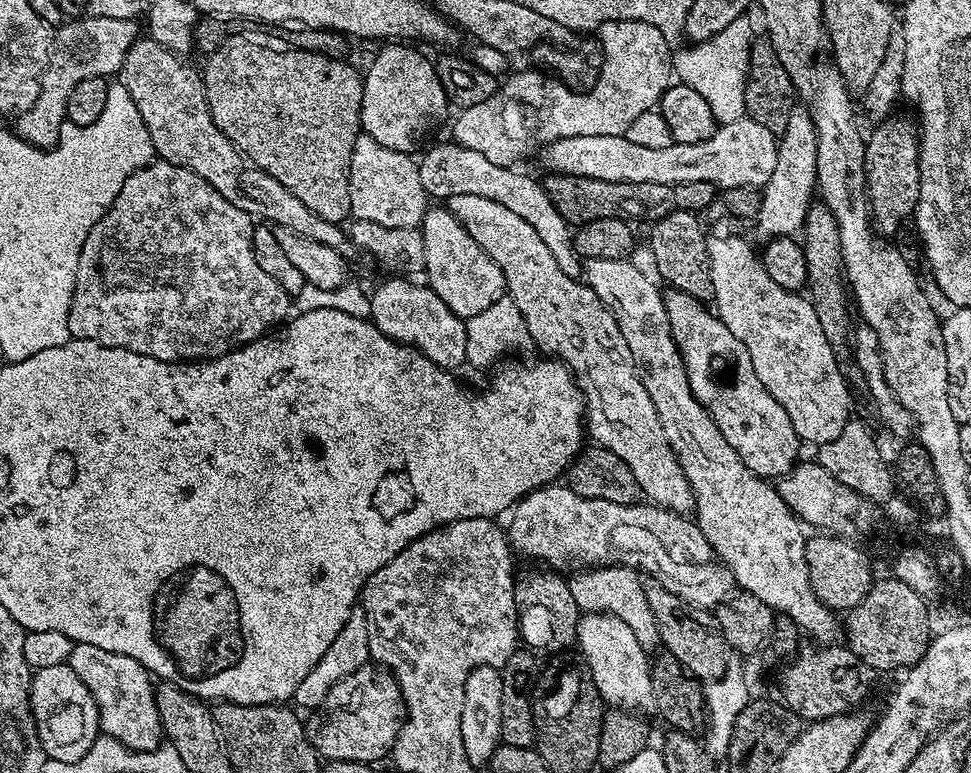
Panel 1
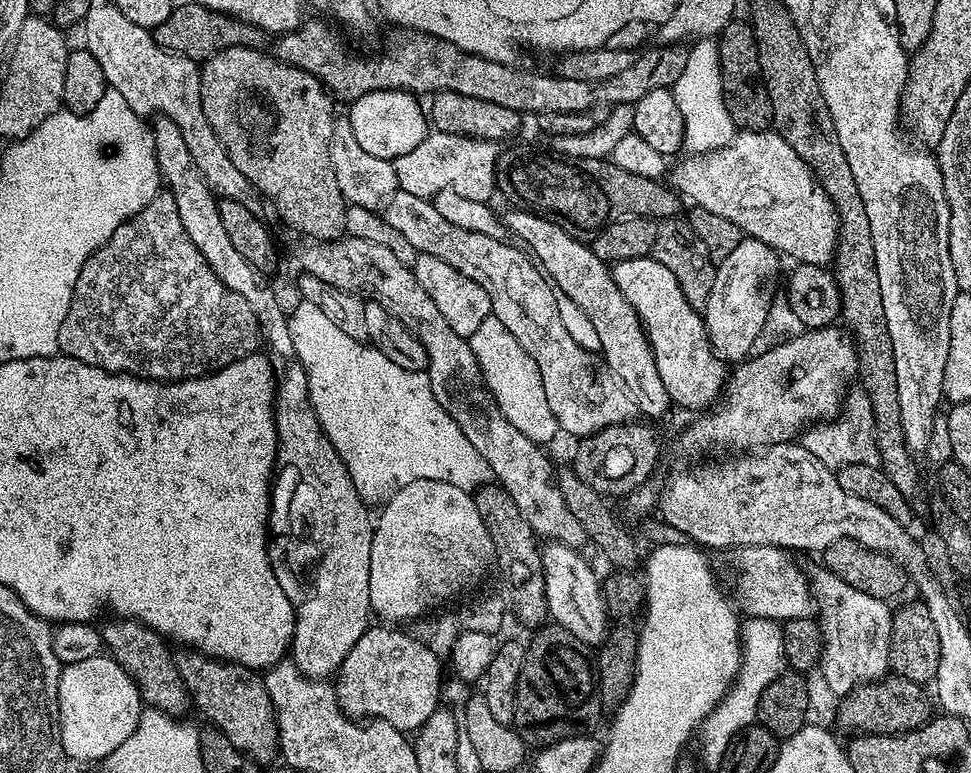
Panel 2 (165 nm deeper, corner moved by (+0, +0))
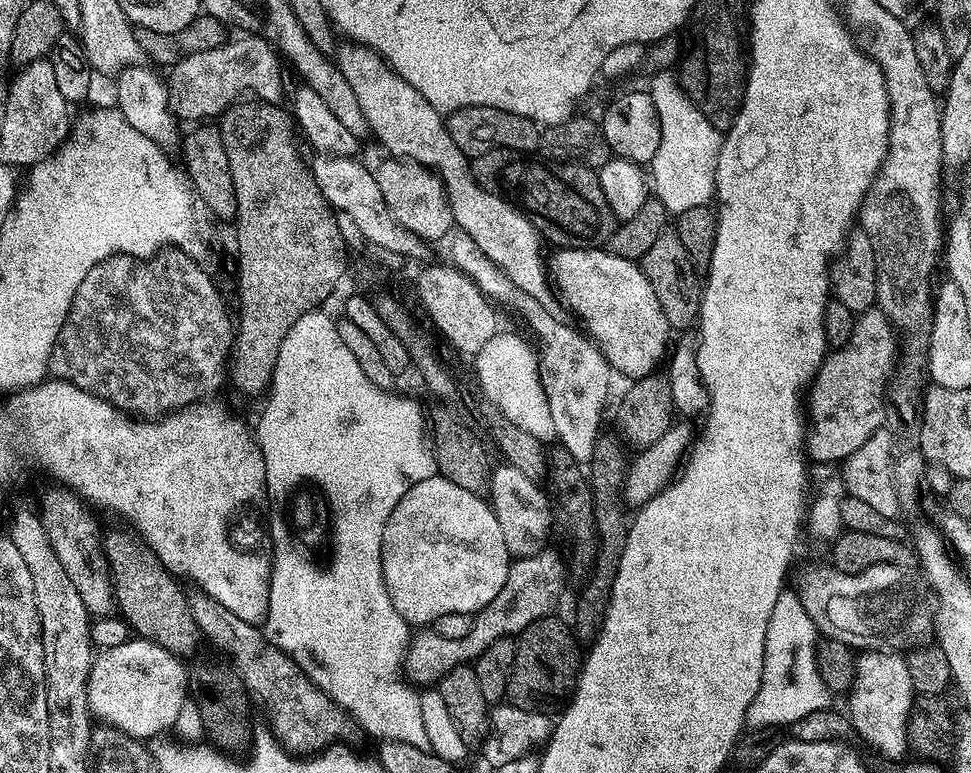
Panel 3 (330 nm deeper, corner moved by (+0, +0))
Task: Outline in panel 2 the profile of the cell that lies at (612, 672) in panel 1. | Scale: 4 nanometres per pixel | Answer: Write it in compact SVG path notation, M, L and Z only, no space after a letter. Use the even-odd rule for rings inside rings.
M548 542L543 545L540 553L540 564L544 567L544 589L548 603L548 615L557 624L561 624L574 638L578 638L585 646L603 644L606 633L610 628L608 609L605 607L604 596L601 592L601 577L579 556L577 549L571 544Z

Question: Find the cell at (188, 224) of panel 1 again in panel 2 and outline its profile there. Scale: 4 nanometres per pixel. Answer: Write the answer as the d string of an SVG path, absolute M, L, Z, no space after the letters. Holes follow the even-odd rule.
M164 190L156 195L136 216L130 217L125 224L118 226L114 234L82 266L78 274L78 282L72 288L68 301L68 313L58 330L58 346L63 355L78 358L78 362L86 362L90 366L98 366L107 372L118 372L125 376L141 376L144 380L193 380L196 376L206 376L210 372L217 372L230 362L241 360L247 356L259 353L262 348L260 323L256 321L254 310L250 310L250 302L242 298L242 294L230 291L221 280L210 270L210 266L202 258L202 254L190 242L186 230L182 226L182 218L178 218L178 206L174 202L171 192Z

